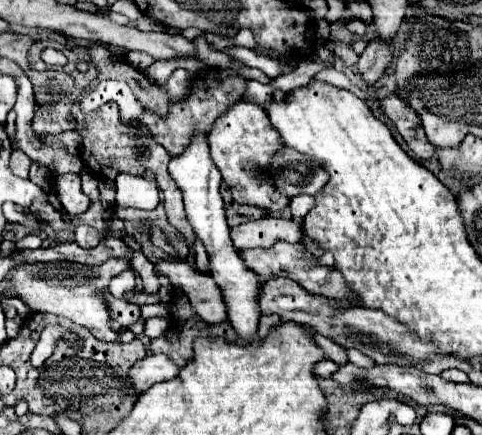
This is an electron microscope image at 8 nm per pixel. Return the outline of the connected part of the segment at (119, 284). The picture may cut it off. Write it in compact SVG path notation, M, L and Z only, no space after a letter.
M127 270L122 272L119 275L112 277L109 284L109 291L114 295L114 297L118 297L118 299L122 299L124 295L126 295L126 291L130 291L130 289L134 289L134 285L136 285L136 275L134 272Z

